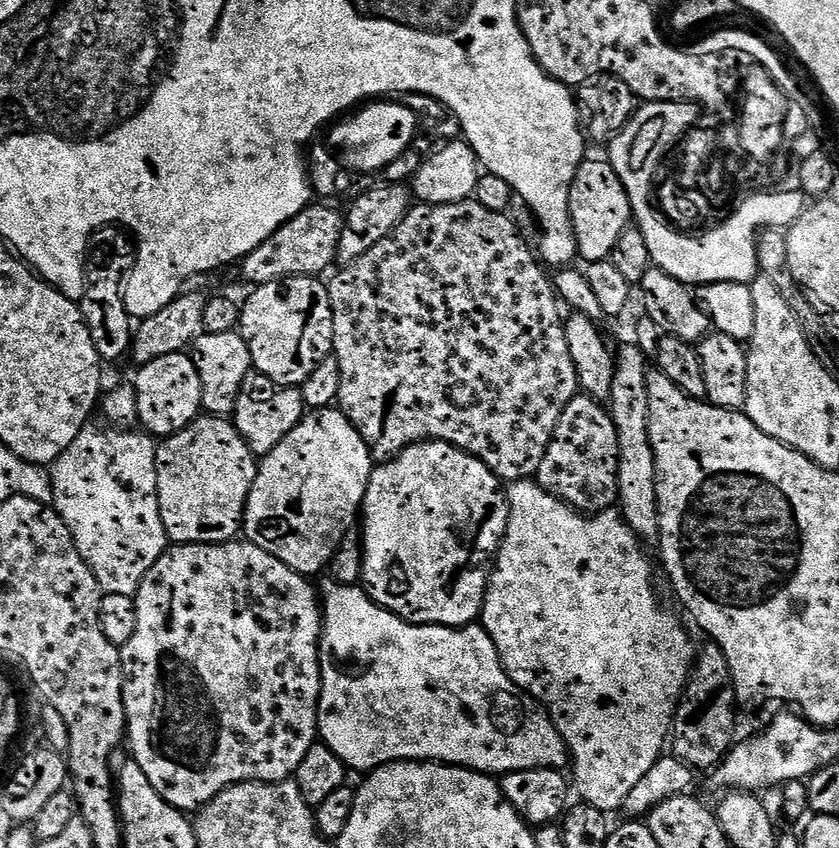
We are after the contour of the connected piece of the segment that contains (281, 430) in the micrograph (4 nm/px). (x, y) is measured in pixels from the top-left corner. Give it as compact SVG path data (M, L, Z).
M253 370L249 372L246 382L242 382L240 387L236 399L234 423L252 453L257 458L263 458L273 452L300 425L305 415L304 394L299 387L275 384L270 378Z

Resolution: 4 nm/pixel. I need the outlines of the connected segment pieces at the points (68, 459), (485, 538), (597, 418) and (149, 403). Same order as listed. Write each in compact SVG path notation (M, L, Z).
M116 426L92 427L85 427L74 443L50 465L54 507L66 522L78 554L82 554L86 566L90 566L101 589L110 595L135 597L140 583L170 544L162 526L158 502L157 445L148 434L135 436L132 430L121 430Z
M442 440L413 444L389 462L377 463L372 469L372 477L368 480L368 489L362 505L362 517L364 516L362 580L368 595L386 610L401 616L403 620L409 620L412 624L441 624L443 628L467 628L475 625L480 619L480 612L484 609L484 595L488 592L488 577L492 575L492 563L496 559L497 552L500 551L508 529L509 511L508 494L500 477L494 475L478 457L470 456L462 449L452 444L445 444Z
M577 394L573 400L562 410L558 418L558 426L554 430L552 440L548 444L546 454L542 458L540 468L535 474L536 483L547 492L557 496L571 508L581 514L597 514L607 512L617 503L616 483L618 482L618 466L620 465L620 447L618 434L607 409L587 394Z
M187 351L174 354L162 354L147 361L148 365L136 376L134 387L136 401L139 404L139 423L145 424L147 431L156 438L167 438L175 432L182 431L187 424L193 424L202 412L202 378L198 378L198 370L194 366L191 355Z

